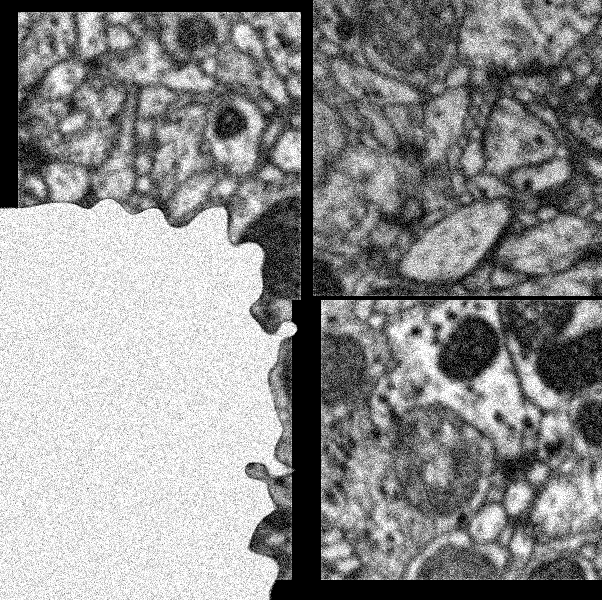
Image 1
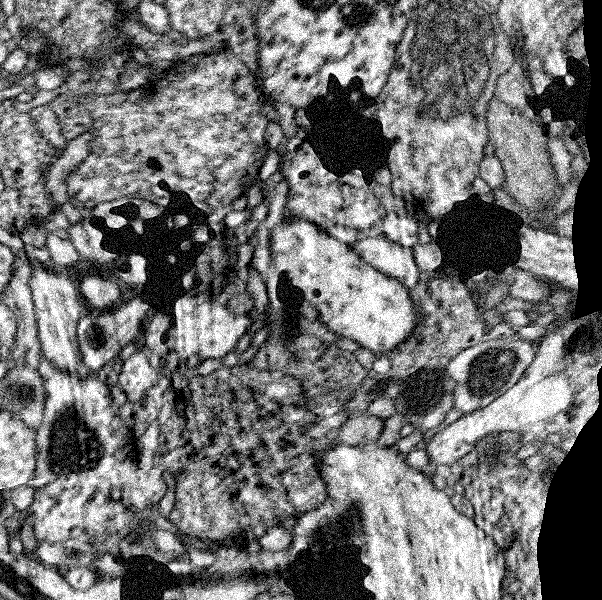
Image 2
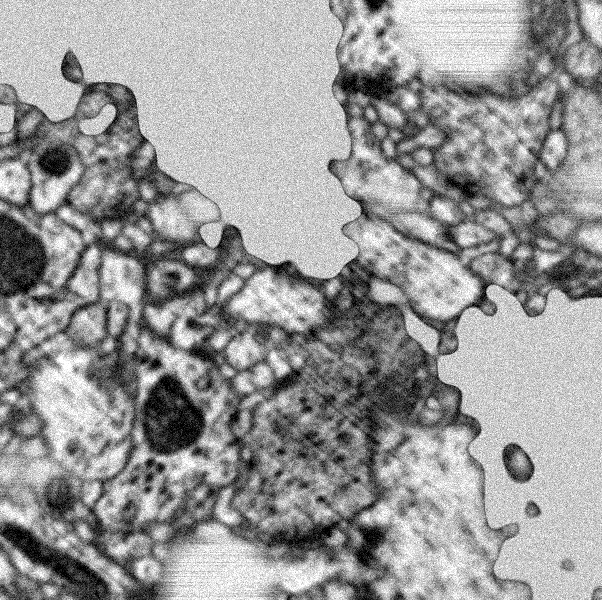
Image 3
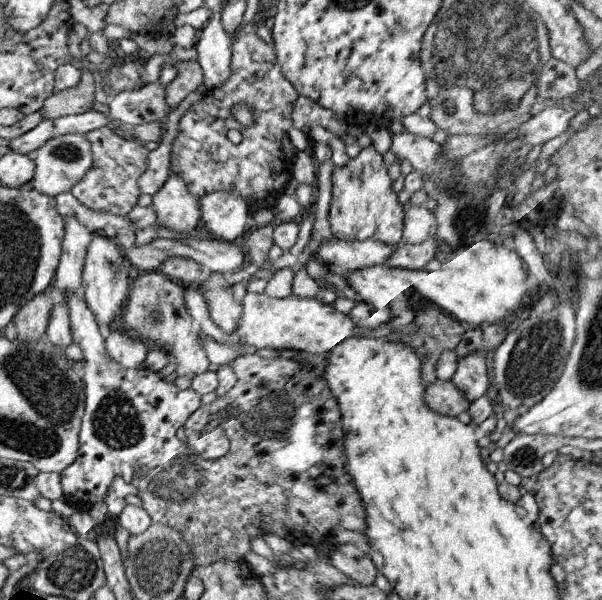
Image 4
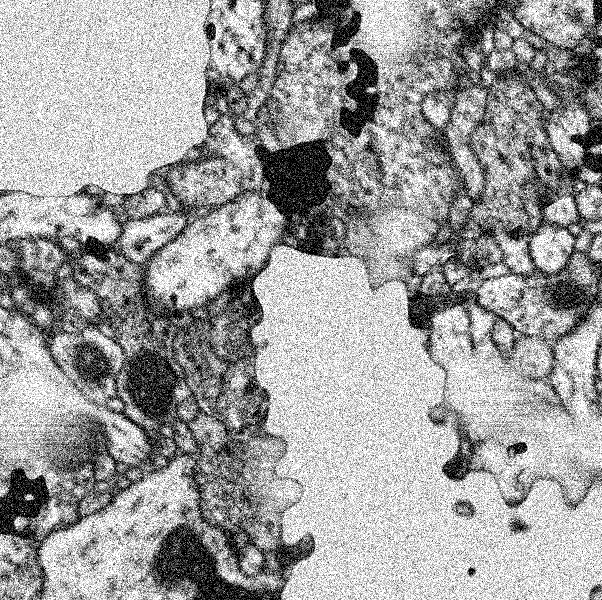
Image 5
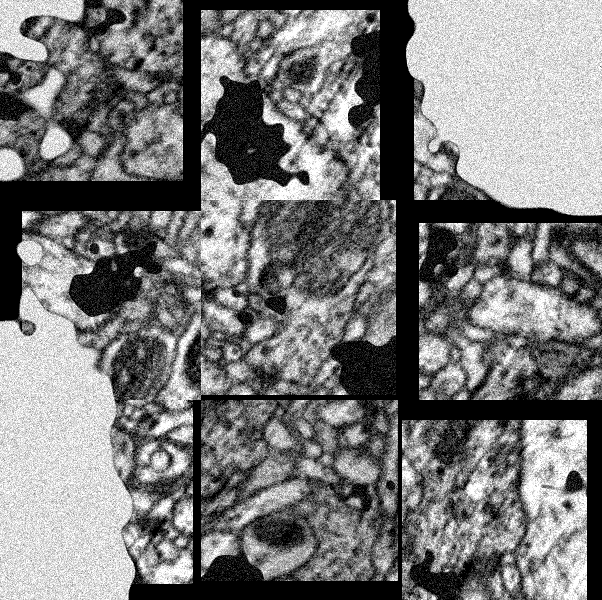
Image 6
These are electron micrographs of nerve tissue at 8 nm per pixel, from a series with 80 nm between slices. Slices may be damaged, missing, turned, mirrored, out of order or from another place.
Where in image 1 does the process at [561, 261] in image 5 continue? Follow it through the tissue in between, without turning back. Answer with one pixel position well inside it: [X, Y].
[294, 153]

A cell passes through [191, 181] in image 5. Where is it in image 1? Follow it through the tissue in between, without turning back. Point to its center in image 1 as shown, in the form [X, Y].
[512, 139]

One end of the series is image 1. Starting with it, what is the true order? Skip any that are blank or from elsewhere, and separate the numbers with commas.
1, 4, 6, 3, 2, 5

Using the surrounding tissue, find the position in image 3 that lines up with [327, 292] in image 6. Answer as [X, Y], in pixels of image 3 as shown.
[517, 98]

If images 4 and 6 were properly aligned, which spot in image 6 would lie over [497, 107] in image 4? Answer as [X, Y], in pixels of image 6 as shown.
[315, 287]

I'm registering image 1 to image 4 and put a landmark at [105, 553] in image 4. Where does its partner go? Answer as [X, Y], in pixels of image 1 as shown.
[515, 566]

